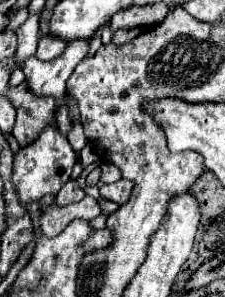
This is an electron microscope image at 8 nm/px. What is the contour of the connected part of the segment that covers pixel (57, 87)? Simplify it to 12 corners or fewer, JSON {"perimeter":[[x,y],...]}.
{"perimeter":[[70,41],[54,61],[26,59],[28,91],[66,99],[66,81],[88,41]]}

